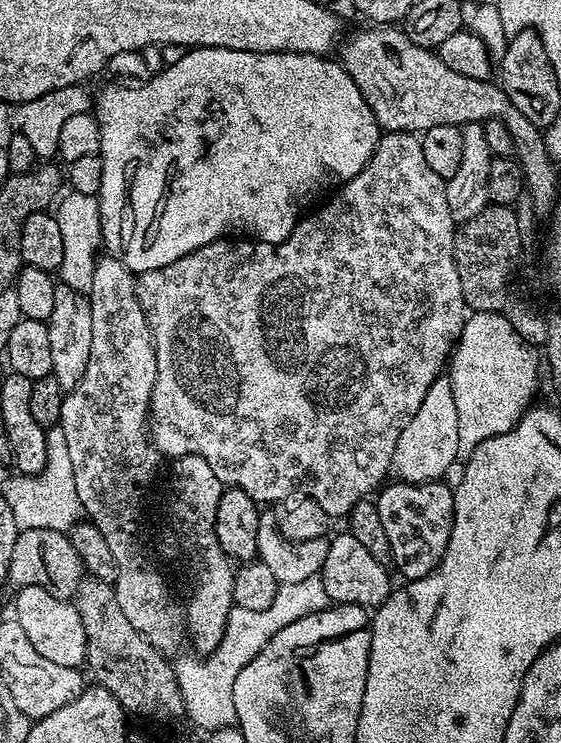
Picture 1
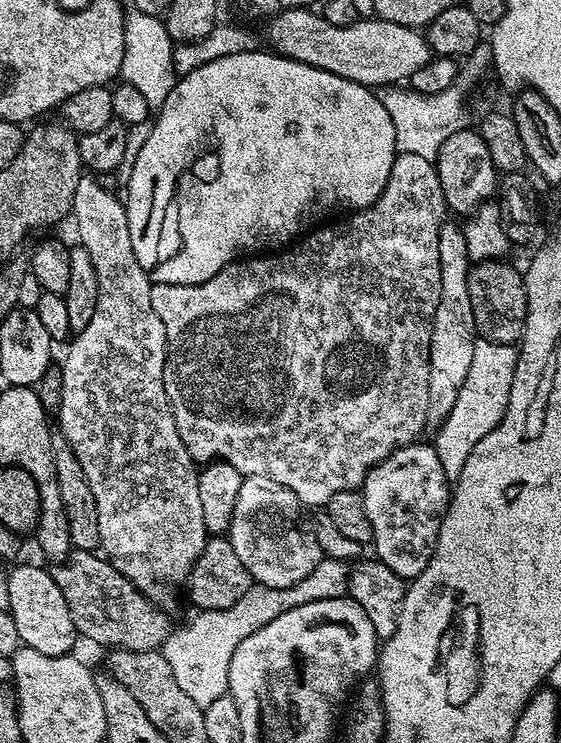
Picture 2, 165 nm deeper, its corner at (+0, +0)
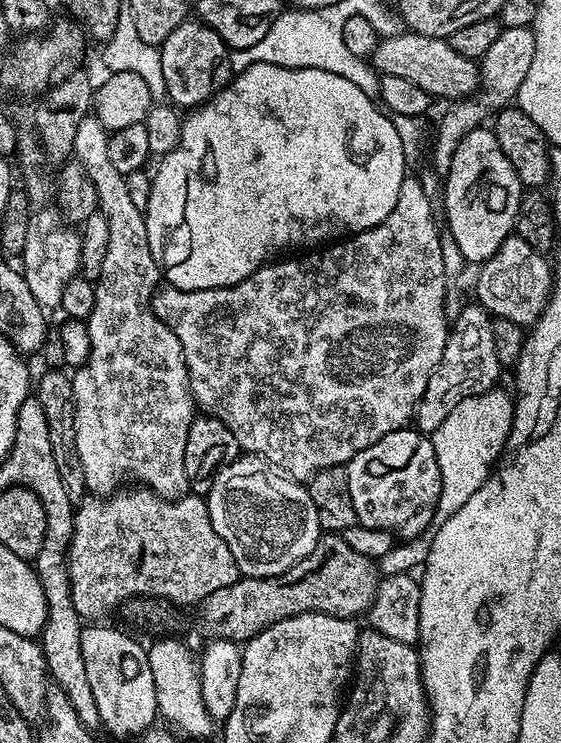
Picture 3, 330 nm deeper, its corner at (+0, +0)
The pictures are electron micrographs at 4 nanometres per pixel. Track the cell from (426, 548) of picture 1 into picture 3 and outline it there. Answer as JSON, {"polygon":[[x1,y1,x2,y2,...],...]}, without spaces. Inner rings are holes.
{"polygon":[[405,426,378,438,374,446,358,453,348,461,350,478,350,498,354,501,354,510,359,523,368,528,377,528,392,533,393,537,407,542,415,536,425,535,433,527,432,519,438,506,438,494,442,490,442,478,438,474,438,458,434,458,434,446,425,433,412,426]]}

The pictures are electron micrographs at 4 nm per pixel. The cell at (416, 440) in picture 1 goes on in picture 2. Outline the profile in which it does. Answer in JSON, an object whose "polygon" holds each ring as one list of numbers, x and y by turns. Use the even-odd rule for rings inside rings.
{"polygon":[[443,221,439,228,439,266,442,269,442,291,438,307,432,319,430,340,429,401,427,403,426,426,439,429,454,408,458,391,466,380,474,358,474,346,478,339,475,328,467,278,472,267,466,238,459,223]]}

